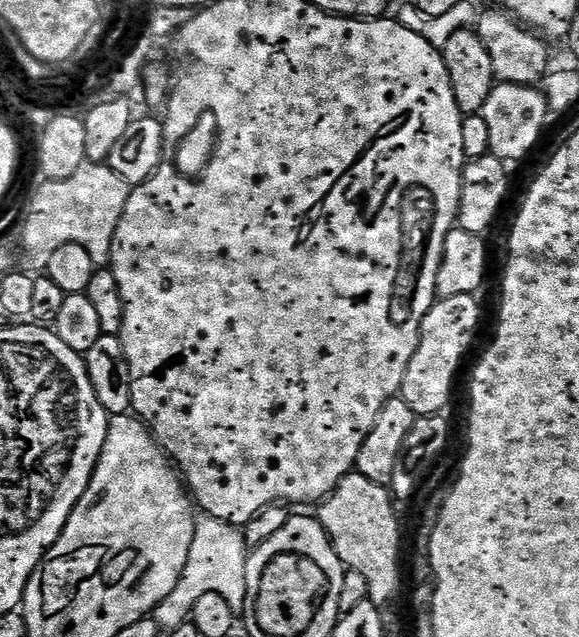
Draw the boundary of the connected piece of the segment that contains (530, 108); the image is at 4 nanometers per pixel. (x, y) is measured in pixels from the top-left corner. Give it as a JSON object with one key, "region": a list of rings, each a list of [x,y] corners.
{"region":[[[495,83],[480,114],[484,122],[488,122],[489,155],[500,158],[503,162],[511,162],[510,160],[524,159],[537,146],[538,139],[546,128],[546,116],[549,117],[551,111],[545,91],[537,87]]]}

